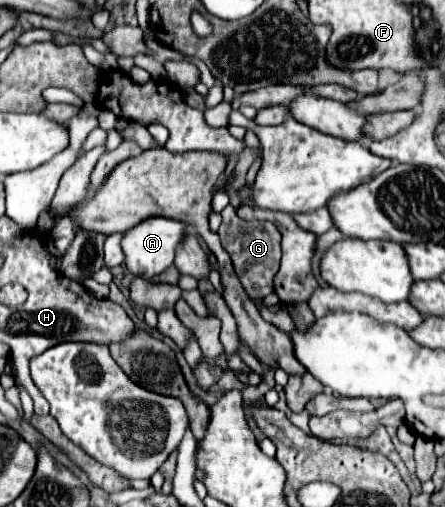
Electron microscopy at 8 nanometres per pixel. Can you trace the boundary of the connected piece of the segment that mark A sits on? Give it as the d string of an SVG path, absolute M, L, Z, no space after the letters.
M155 216L155 218L147 218L141 224L133 226L129 232L123 232L121 238L121 248L125 252L125 266L133 276L139 278L153 278L157 274L161 274L163 270L167 270L173 264L175 258L175 248L181 242L185 234L185 224L171 220L171 218L163 218L163 216Z

